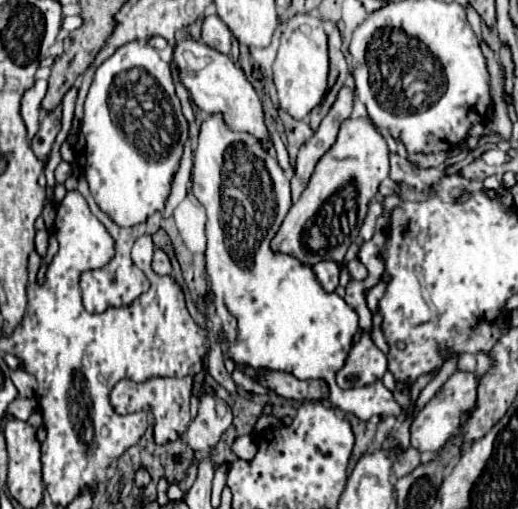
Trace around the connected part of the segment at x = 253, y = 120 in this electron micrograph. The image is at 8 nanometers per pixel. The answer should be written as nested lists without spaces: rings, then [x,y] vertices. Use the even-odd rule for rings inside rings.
[[[184,35],[174,47],[174,63],[178,67],[180,83],[188,89],[196,107],[204,113],[224,113],[226,123],[234,131],[246,131],[256,135],[262,145],[268,145],[268,129],[264,125],[264,113],[254,87],[244,77],[244,71],[232,63],[232,59],[206,43],[196,41],[192,35]]]

